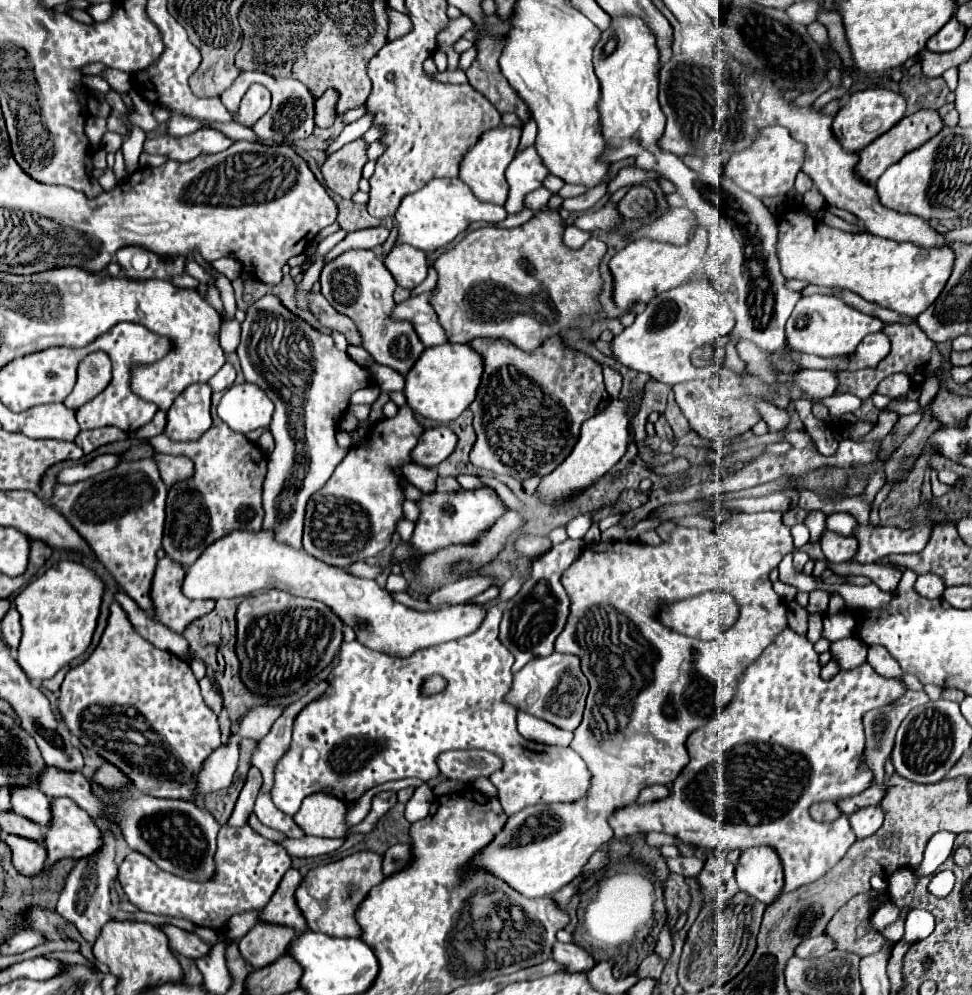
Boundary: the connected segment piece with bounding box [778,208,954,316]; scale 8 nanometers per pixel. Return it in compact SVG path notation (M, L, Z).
M788 208L782 216L778 258L786 278L848 288L868 302L906 316L918 316L940 296L952 274L954 252L948 246L922 248L912 242L896 242L868 232L848 234L804 216L800 208Z

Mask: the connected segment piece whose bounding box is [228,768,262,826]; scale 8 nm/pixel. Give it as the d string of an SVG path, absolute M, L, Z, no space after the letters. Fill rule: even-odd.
M250 768L248 772L248 780L240 792L240 798L236 802L236 808L228 820L230 826L244 826L246 824L246 818L248 814L252 812L254 808L254 800L260 792L260 786L262 786L262 776L260 776L260 770L258 768Z

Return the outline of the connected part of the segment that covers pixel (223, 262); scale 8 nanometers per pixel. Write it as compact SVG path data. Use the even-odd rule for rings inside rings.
M224 257L220 258L220 260L215 260L213 262L213 267L218 270L218 272L226 274L228 278L232 276L232 280L240 276L240 262L236 262L234 258Z

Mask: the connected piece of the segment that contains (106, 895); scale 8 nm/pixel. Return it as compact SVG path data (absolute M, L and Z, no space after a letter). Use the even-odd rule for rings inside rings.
M104 832L102 836L104 846L100 852L96 852L90 858L82 858L76 862L74 870L70 872L66 886L60 894L56 912L68 922L72 924L80 936L92 946L94 940L98 938L102 926L108 922L108 908L110 908L110 882L116 878L116 864L114 864L114 856L116 856L116 840L112 834Z

